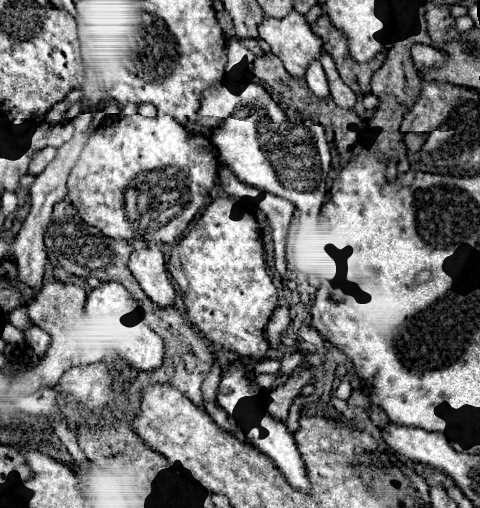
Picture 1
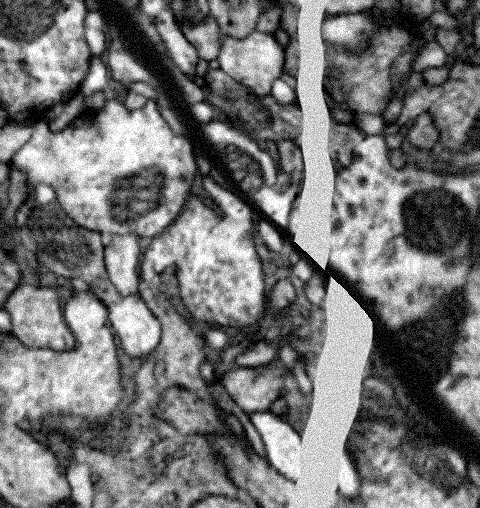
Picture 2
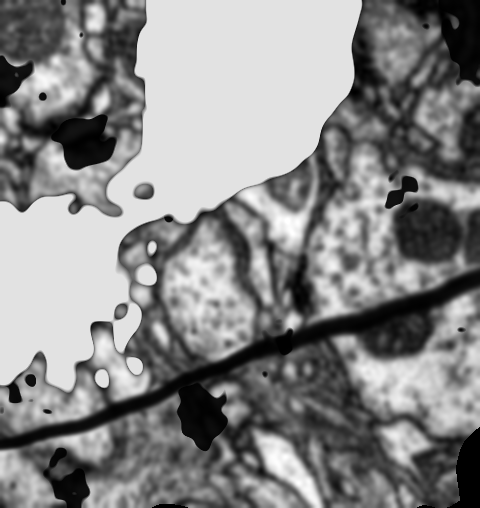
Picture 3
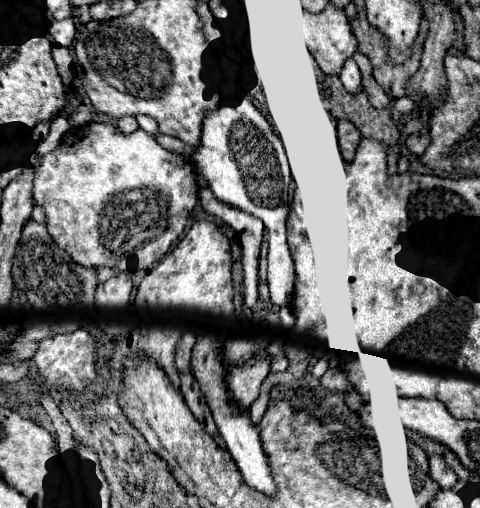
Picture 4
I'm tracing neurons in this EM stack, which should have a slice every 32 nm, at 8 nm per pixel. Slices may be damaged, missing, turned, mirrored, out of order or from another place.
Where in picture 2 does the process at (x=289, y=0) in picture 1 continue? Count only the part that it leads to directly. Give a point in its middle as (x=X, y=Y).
(x=240, y=21)

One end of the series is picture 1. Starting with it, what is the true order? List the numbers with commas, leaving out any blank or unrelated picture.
1, 4, 2, 3

